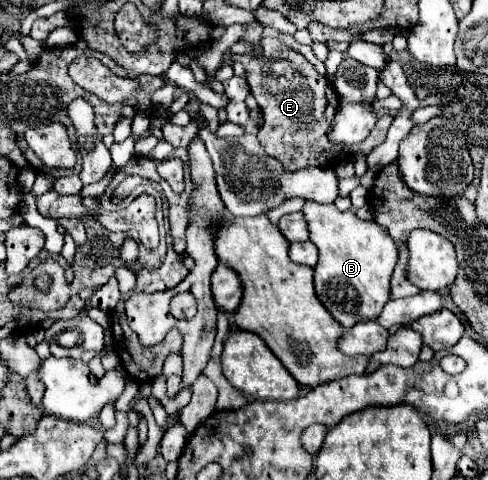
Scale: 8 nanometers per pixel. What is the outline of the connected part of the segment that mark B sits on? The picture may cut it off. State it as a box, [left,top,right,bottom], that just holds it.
[303,201,397,329]

